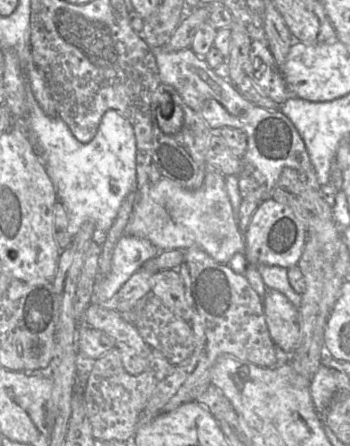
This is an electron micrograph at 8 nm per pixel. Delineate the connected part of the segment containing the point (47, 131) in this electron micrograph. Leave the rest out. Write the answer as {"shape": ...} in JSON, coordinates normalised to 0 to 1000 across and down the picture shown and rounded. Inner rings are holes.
{"shape":[[[74,175],[77,300],[123,359],[169,444],[197,487],[194,520],[200,543],[214,534],[231,507],[249,496],[271,504],[269,540],[289,552],[303,525],[334,489],[357,444],[389,424],[389,309],[377,280],[326,247],[306,249],[286,274],[263,316],[223,316],[194,280],[169,262],[134,258],[103,226],[86,186]]]}

